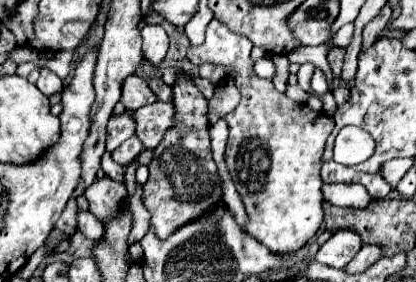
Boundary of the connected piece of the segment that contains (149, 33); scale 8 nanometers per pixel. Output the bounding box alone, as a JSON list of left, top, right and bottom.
[141,24,169,64]

